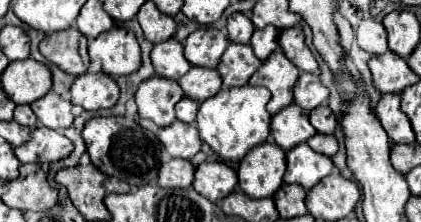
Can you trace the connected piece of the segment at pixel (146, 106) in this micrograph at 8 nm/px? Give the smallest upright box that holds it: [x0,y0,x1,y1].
[135,75,185,127]

